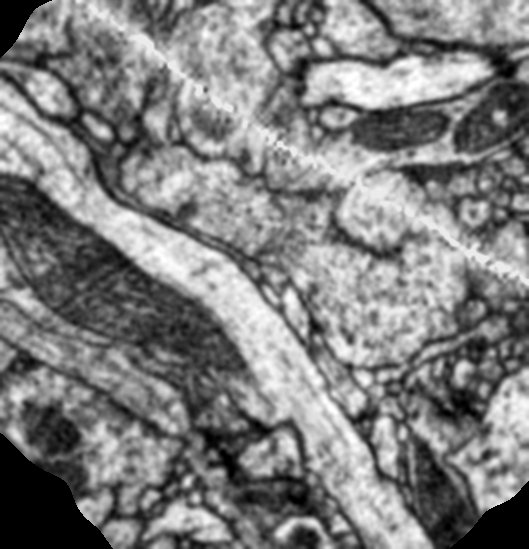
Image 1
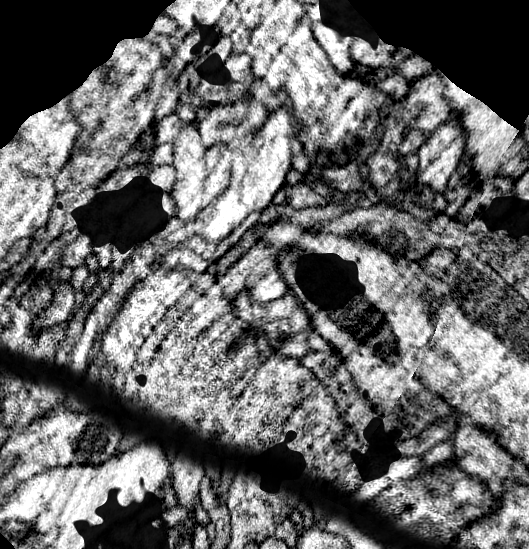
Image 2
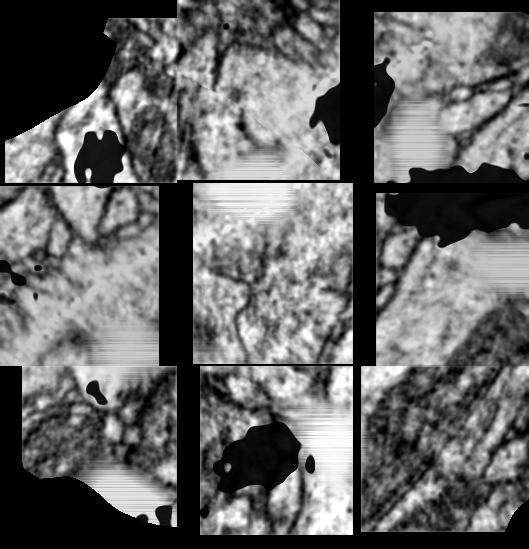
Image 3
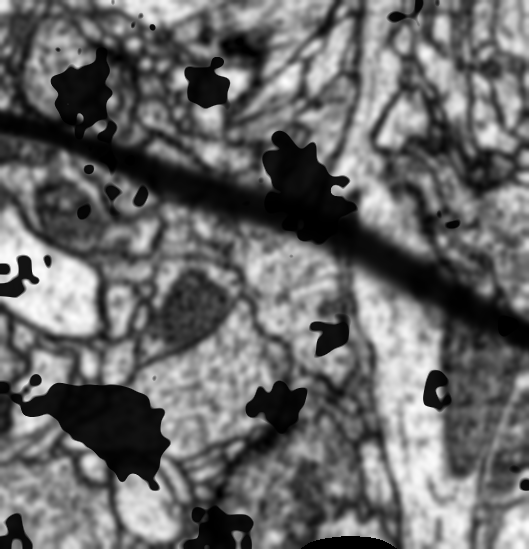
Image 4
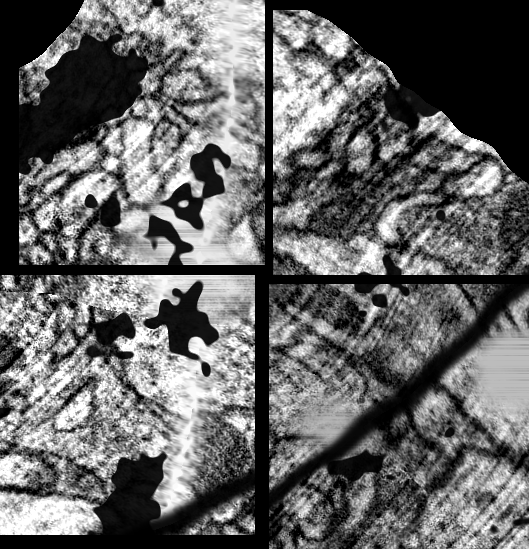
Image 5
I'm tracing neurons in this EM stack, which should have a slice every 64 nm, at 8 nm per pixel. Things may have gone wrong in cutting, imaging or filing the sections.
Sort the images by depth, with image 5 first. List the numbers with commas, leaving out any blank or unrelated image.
5, 2, 4, 3, 1

